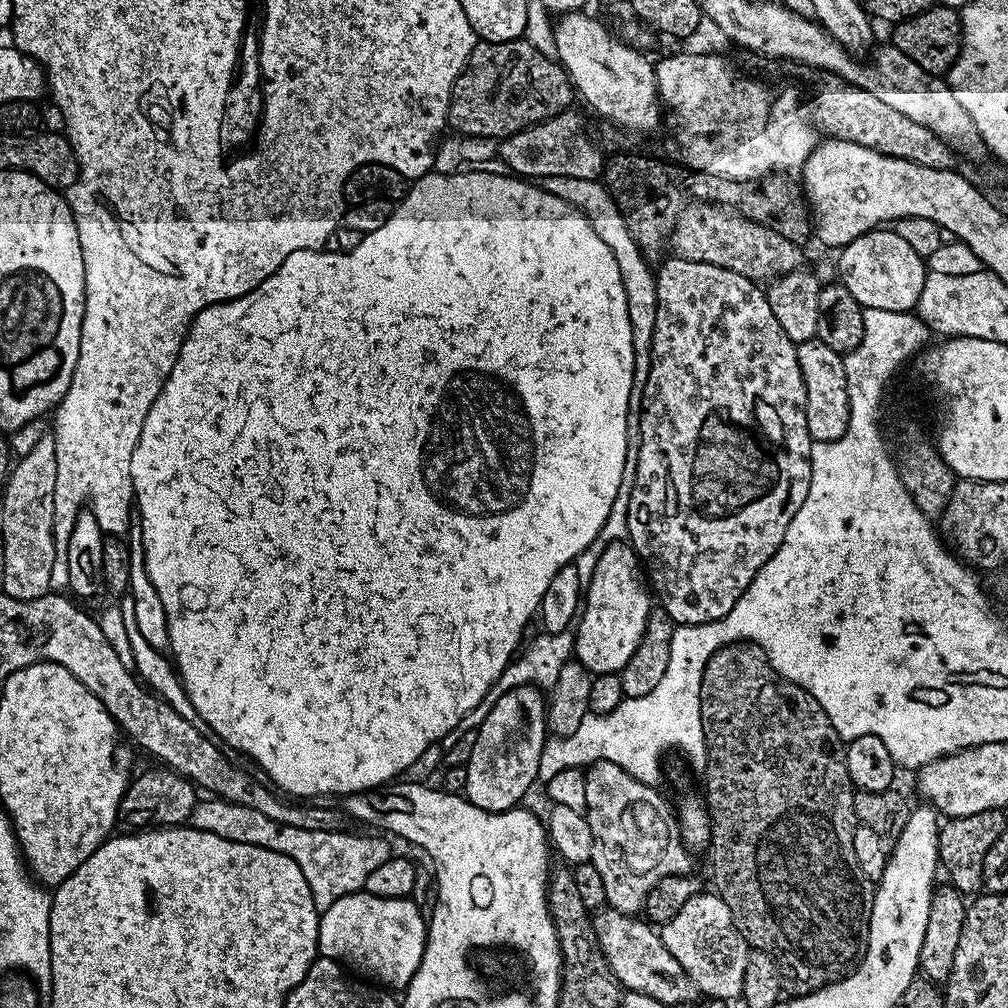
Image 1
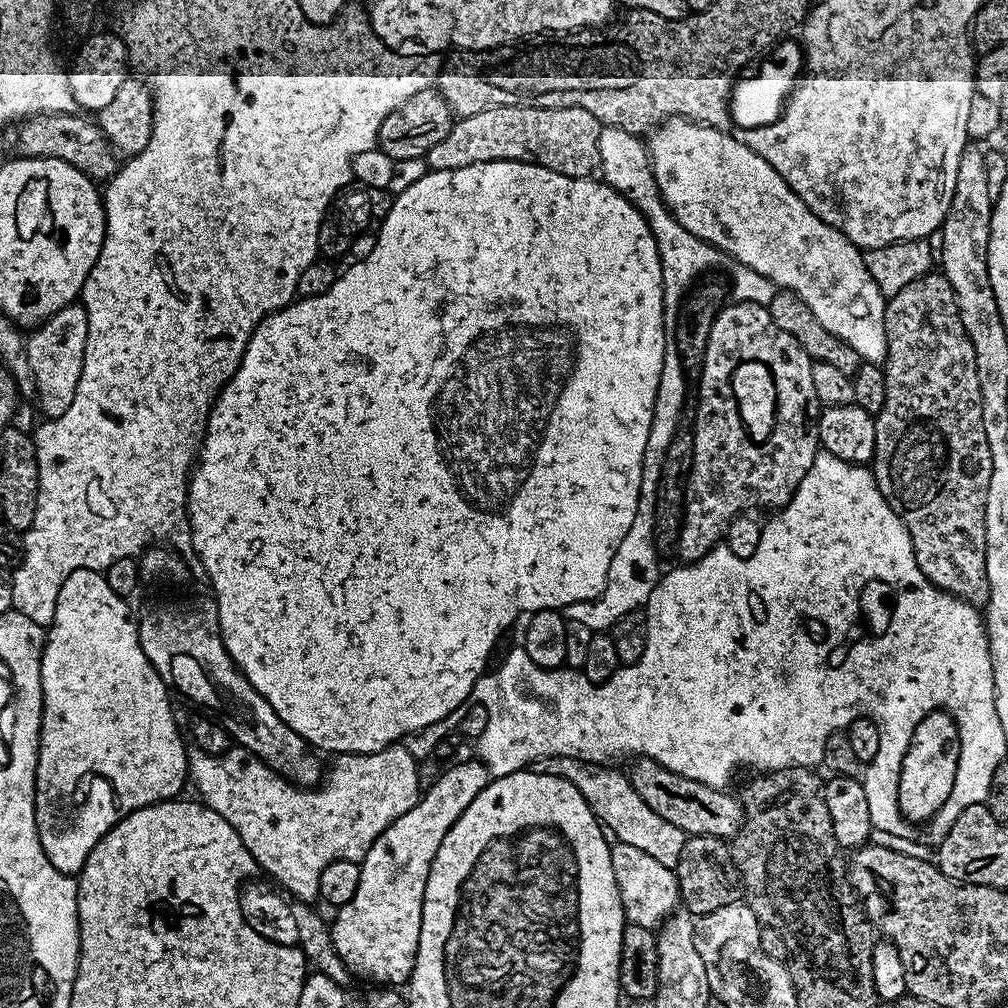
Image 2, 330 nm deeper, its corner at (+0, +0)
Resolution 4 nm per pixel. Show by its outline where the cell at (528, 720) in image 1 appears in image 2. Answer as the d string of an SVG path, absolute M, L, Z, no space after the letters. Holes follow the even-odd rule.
M478 758L452 762L448 768L432 785L423 789L420 801L406 814L402 814L372 843L360 864L360 881L354 891L352 900L338 908L335 913L336 921L331 921L332 941L342 958L342 962L348 967L353 977L369 976L380 984L409 983L412 971L416 965L416 951L420 945L420 931L422 930L422 906L424 905L424 891L430 874L430 866L442 846L442 838L458 822L462 810L482 794L482 790L489 782L488 767Z

